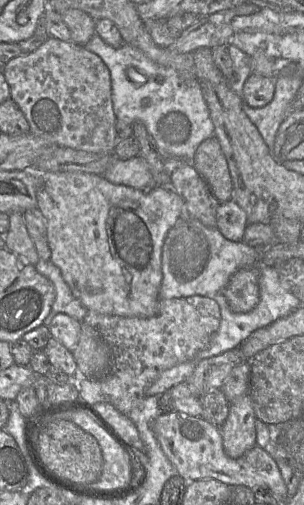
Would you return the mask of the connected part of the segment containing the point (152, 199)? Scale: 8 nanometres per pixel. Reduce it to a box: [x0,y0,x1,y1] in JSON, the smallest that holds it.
[37,172,184,318]

